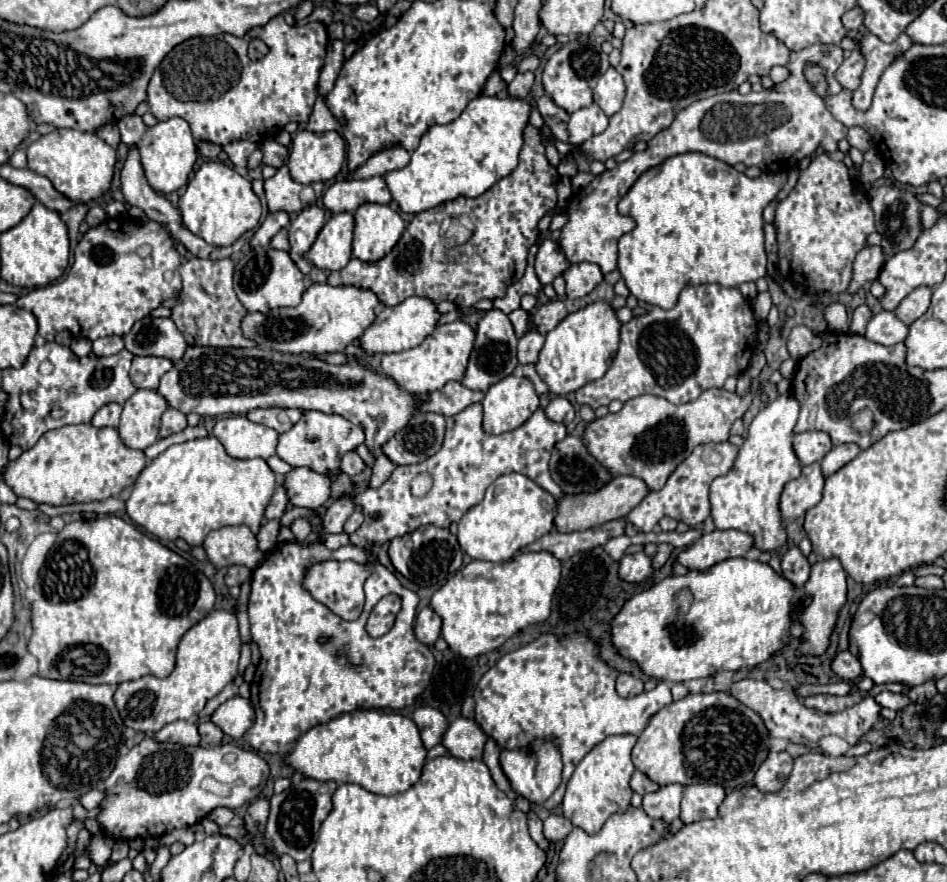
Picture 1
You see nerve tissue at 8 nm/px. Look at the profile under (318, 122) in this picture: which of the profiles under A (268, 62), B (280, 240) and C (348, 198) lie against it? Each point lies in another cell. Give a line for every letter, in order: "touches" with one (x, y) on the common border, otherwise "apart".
A: touches (311, 112)
B: apart
C: apart

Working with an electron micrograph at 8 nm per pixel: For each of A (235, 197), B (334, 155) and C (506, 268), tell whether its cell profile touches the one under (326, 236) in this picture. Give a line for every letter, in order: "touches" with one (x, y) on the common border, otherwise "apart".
A: apart
B: apart
C: touches (342, 267)

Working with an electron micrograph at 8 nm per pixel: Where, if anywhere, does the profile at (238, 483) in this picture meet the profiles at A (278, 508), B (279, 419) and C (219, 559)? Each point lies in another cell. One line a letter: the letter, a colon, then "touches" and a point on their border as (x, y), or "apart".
A: touches (269, 500)
B: apart
C: touches (229, 525)

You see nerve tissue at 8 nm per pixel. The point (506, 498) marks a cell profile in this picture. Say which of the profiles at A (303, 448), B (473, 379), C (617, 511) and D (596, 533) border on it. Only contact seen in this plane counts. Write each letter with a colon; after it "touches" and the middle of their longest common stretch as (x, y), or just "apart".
A: apart
B: apart
C: touches (555, 514)
D: touches (537, 539)

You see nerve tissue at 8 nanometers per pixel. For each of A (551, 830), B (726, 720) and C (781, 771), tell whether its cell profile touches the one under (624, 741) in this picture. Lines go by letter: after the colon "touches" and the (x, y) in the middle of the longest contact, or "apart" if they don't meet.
A: touches (567, 818)
B: touches (631, 753)
C: apart

